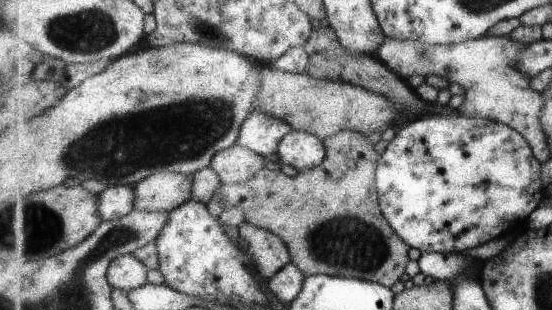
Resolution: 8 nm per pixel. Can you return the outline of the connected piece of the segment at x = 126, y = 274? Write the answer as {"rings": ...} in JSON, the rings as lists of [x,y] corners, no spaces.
{"rings":[[[126,254],[110,264],[107,277],[113,287],[130,293],[146,284],[148,270],[148,266],[134,254]]]}

